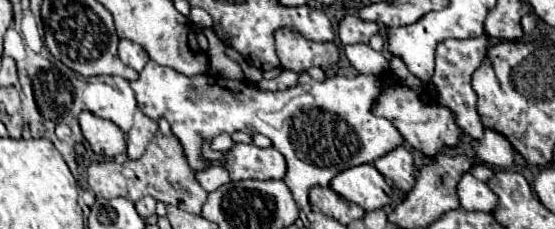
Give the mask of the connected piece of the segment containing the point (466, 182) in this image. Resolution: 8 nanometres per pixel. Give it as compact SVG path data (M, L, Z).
M465 173L457 186L460 206L467 211L493 213L497 209L497 195L487 183L479 181L471 173Z

